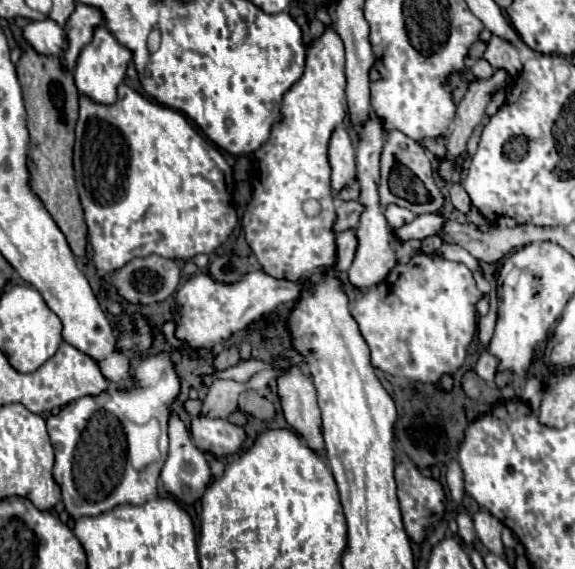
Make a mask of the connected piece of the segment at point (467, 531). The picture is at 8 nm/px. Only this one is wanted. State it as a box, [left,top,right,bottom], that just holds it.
[457,512,475,544]

